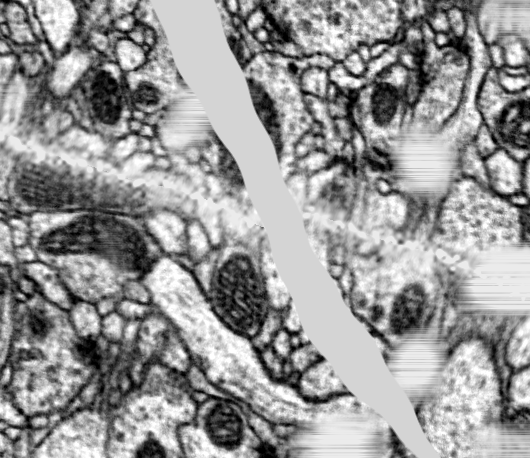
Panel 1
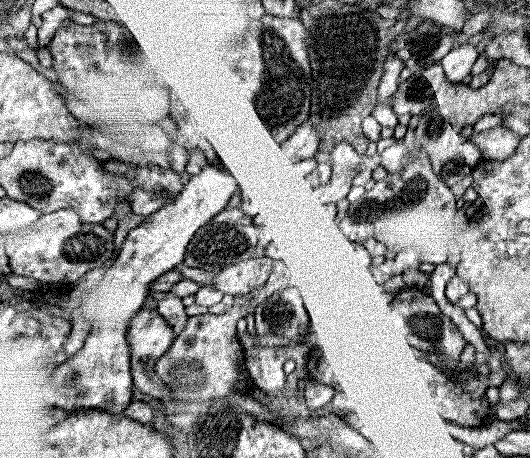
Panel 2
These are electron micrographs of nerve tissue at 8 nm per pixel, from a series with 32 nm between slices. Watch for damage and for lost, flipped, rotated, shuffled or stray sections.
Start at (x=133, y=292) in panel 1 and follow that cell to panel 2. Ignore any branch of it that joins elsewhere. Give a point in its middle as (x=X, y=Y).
(x=197, y=159)

